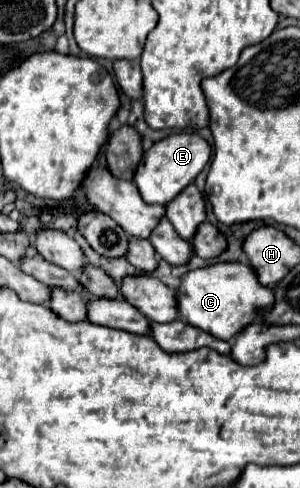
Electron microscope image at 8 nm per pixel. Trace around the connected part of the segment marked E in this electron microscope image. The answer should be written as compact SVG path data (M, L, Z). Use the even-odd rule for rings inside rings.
M176 133L156 141L148 151L144 151L144 157L134 173L134 183L140 197L150 205L170 203L204 169L210 159L210 151L210 145L196 133Z

